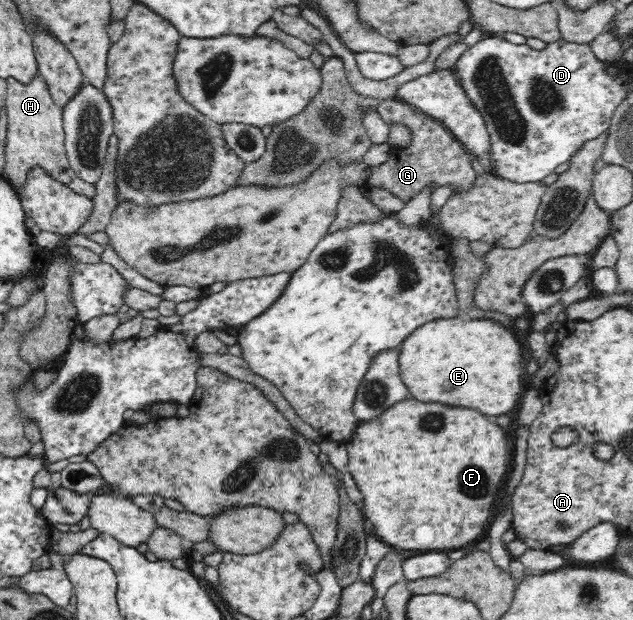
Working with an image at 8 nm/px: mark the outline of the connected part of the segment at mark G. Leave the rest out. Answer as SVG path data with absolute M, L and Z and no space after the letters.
M398 98L382 100L376 111L387 125L399 124L406 128L410 138L405 147L394 149L384 164L370 167L370 174L362 186L388 191L404 205L425 191L433 193L443 186L450 187L452 194L458 193L458 195L473 190L477 174L472 168L470 153L444 123L432 119L418 108Z

